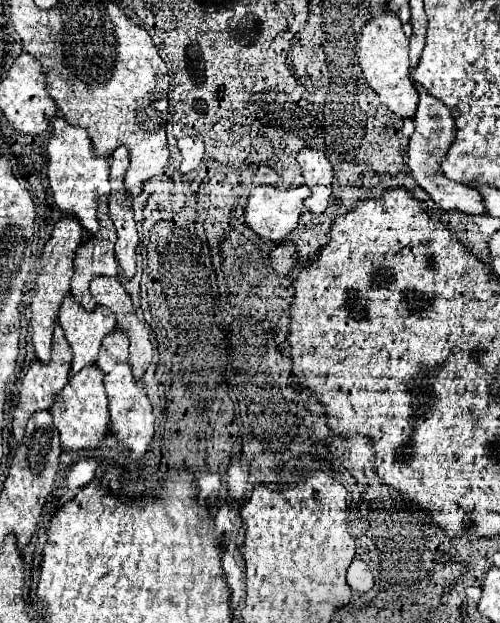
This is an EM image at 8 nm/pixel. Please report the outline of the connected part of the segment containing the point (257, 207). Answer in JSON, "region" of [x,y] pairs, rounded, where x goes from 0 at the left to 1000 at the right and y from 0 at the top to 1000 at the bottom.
{"region":[[[524,297],[508,300],[492,329],[492,358],[520,380],[540,387],[564,387],[596,364],[612,316],[620,316],[620,303],[612,297],[596,303],[572,303],[572,307],[560,307],[552,300],[524,300]]]}

